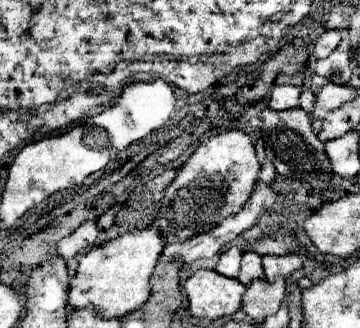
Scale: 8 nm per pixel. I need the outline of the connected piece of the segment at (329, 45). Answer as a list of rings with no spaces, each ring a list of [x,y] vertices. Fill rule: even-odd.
[[[327,30],[321,34],[321,38],[315,42],[315,50],[313,56],[315,58],[327,58],[339,44],[341,40],[341,32],[339,30]]]

